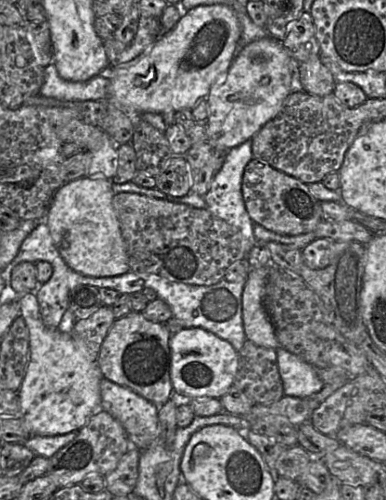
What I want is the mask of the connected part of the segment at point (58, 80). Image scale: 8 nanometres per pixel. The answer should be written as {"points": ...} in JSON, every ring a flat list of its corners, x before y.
{"points":[[50,64,44,68,44,81,38,94,58,101,96,101,107,99,108,88,107,72,87,81,73,82,61,78,55,65]]}

